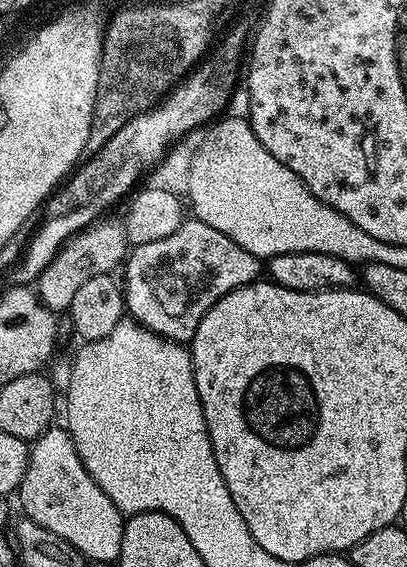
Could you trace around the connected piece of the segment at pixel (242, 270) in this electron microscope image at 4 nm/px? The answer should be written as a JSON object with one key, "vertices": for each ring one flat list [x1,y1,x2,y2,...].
{"vertices":[[188,218,178,226,178,230,174,230,174,234,158,238,158,242,135,245,123,261,123,272,122,291,127,315,164,340,191,342,198,330,198,322,202,322,202,318,221,298,235,288,243,288,245,284,261,279,262,260,234,243,226,234,208,226,206,222]]}

